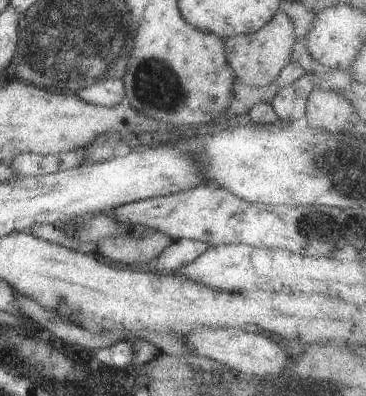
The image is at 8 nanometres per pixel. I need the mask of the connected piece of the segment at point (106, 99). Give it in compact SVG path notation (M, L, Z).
M122 77L98 79L77 90L76 95L96 106L113 107L126 101Z

